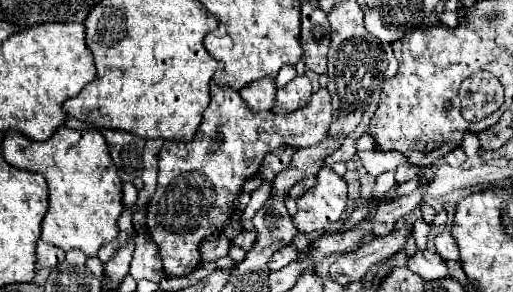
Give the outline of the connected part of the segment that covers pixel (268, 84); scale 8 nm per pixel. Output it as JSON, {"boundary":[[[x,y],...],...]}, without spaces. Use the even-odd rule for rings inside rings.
{"boundary":[[[259,79],[241,89],[241,97],[253,111],[271,111],[275,103],[275,79]]]}

